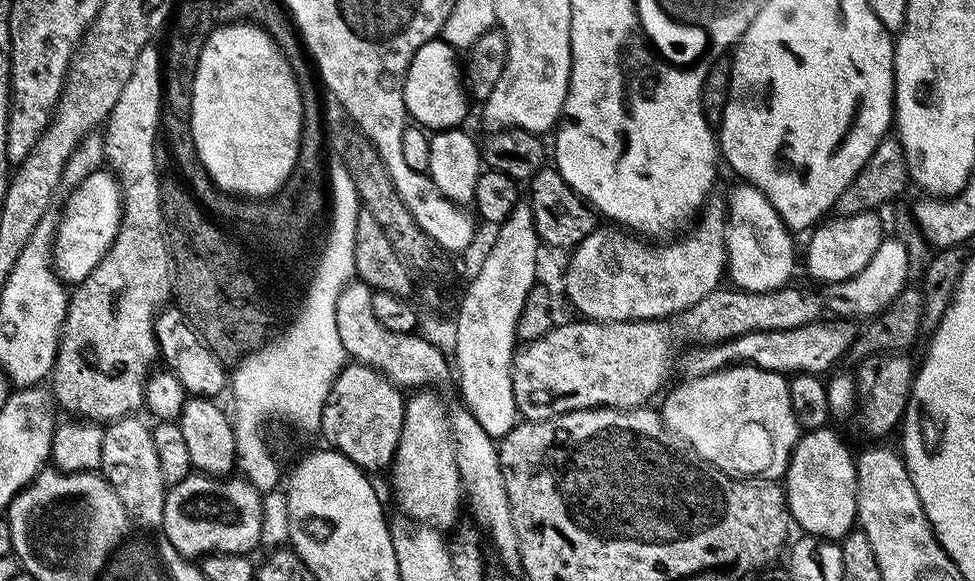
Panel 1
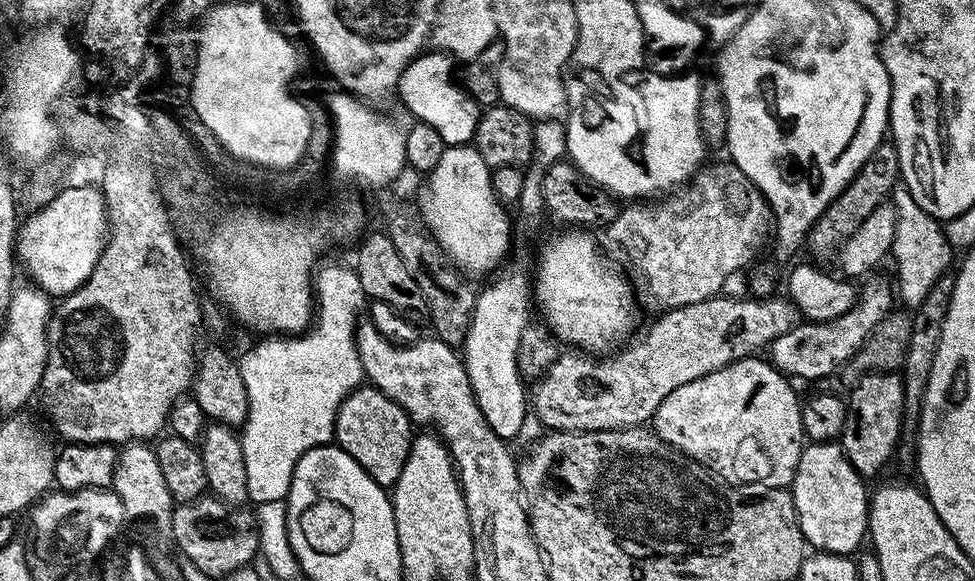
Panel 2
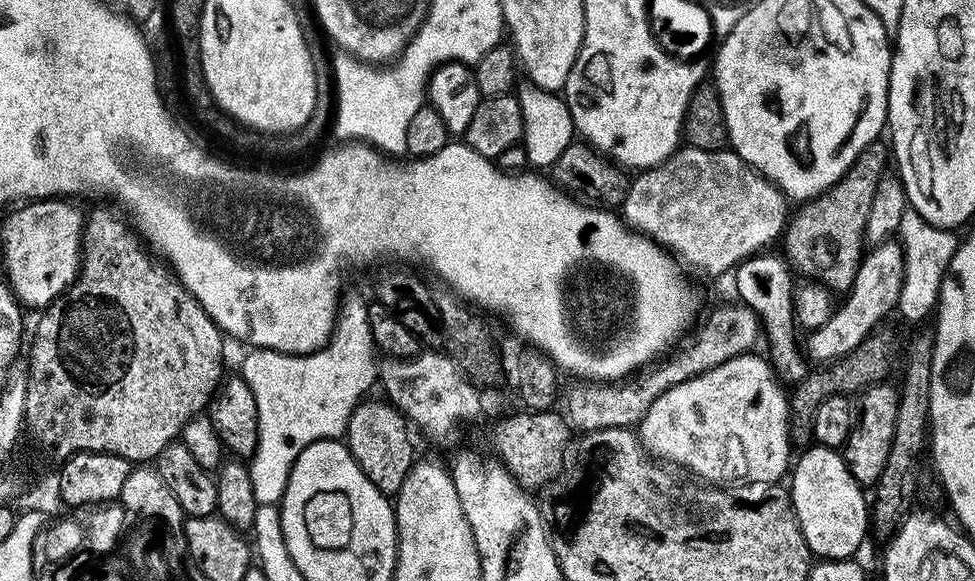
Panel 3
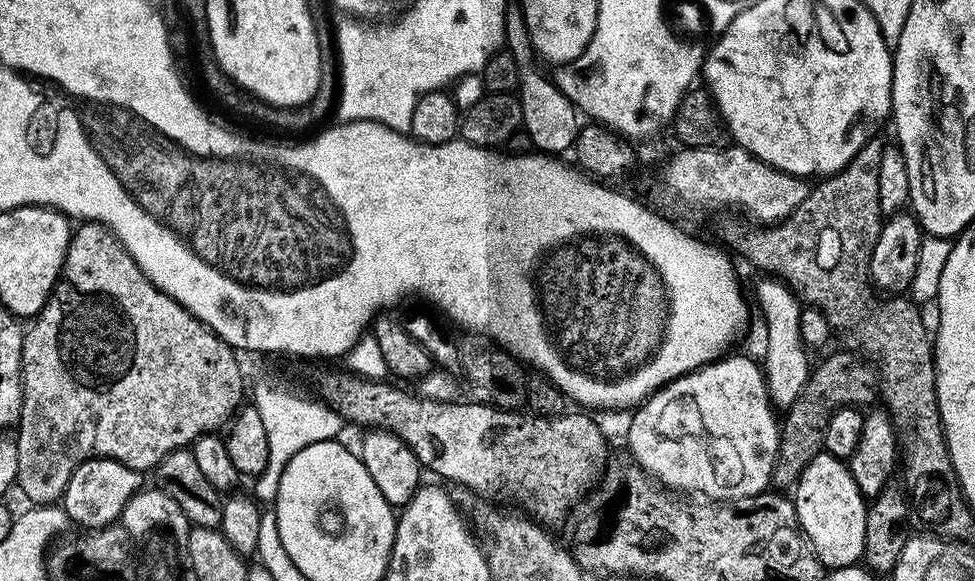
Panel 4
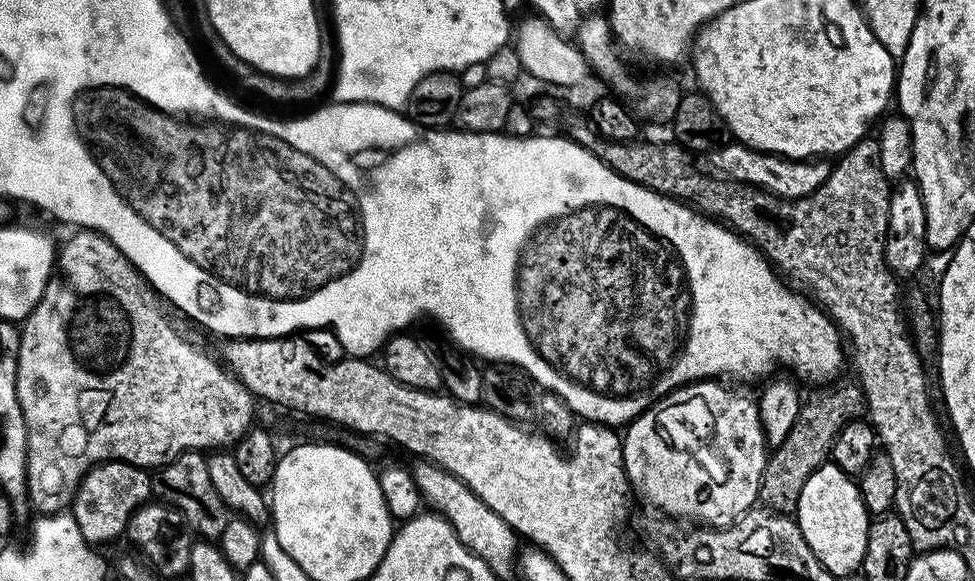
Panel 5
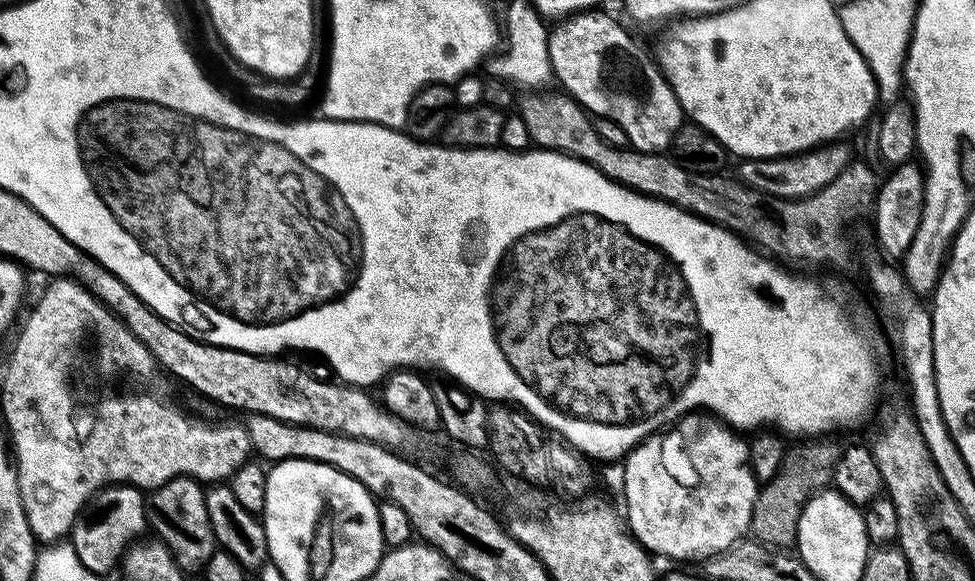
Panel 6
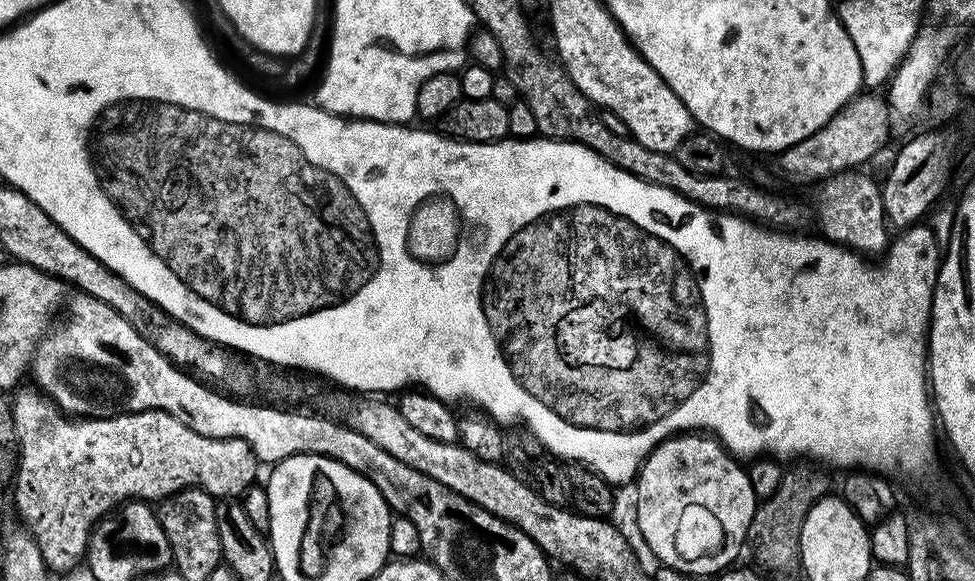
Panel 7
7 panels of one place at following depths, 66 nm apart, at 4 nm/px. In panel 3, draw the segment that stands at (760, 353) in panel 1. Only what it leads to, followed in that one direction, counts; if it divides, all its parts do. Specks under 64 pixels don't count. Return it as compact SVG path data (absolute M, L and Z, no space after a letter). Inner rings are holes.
M895 239L869 247L865 251L856 277L844 299L844 305L837 307L818 327L807 333L806 356L812 362L840 360L858 347L866 337L881 327L888 315L897 311L899 294L902 291L904 252L901 243Z

